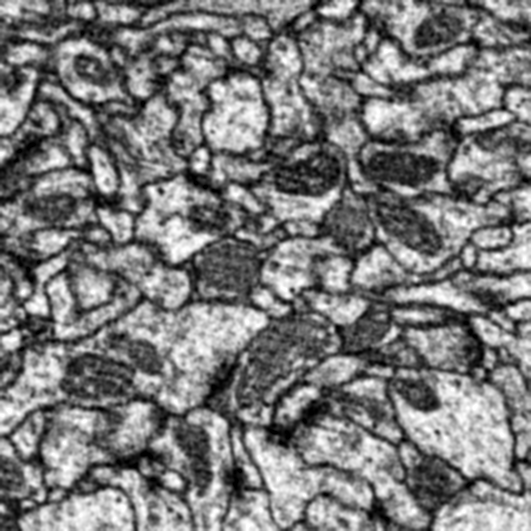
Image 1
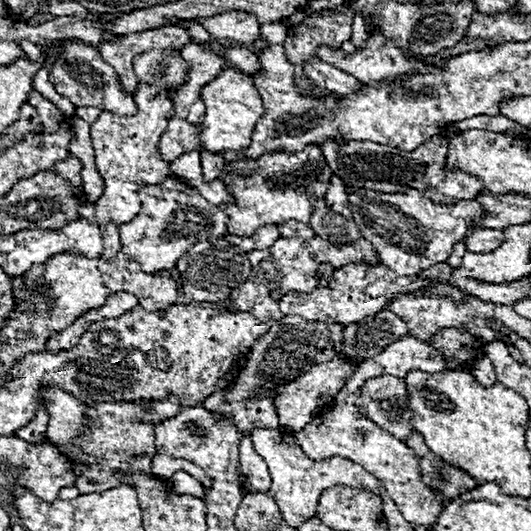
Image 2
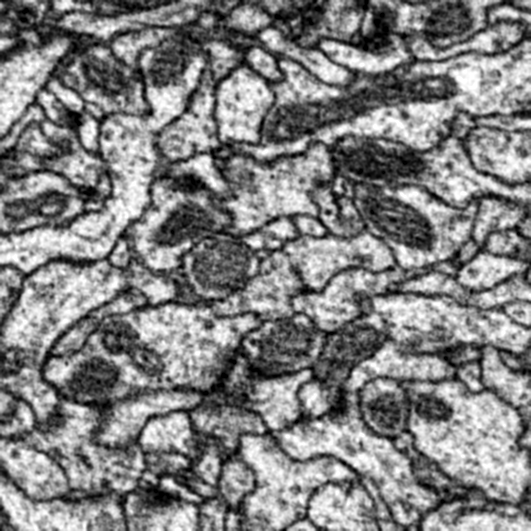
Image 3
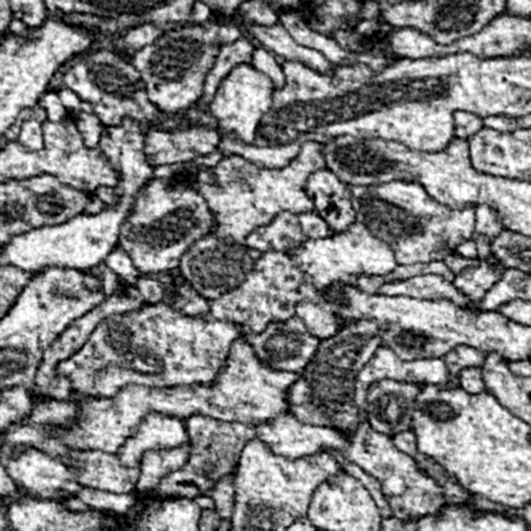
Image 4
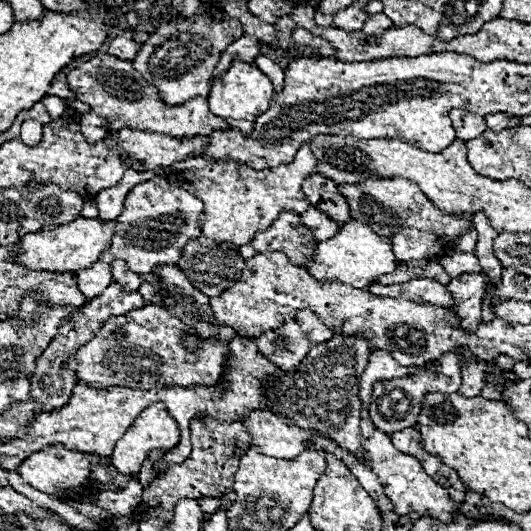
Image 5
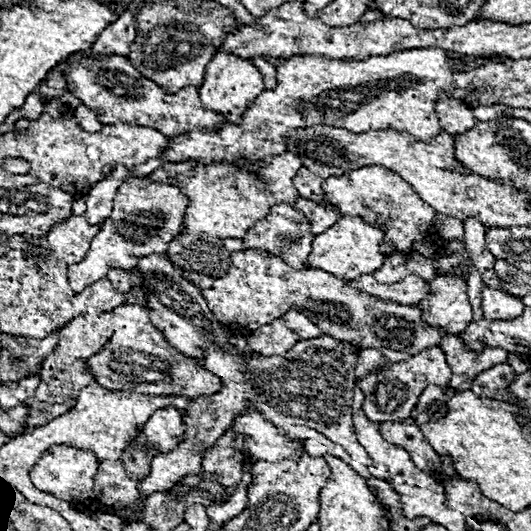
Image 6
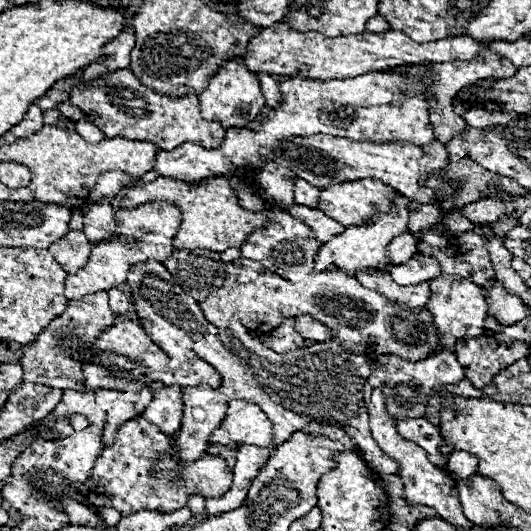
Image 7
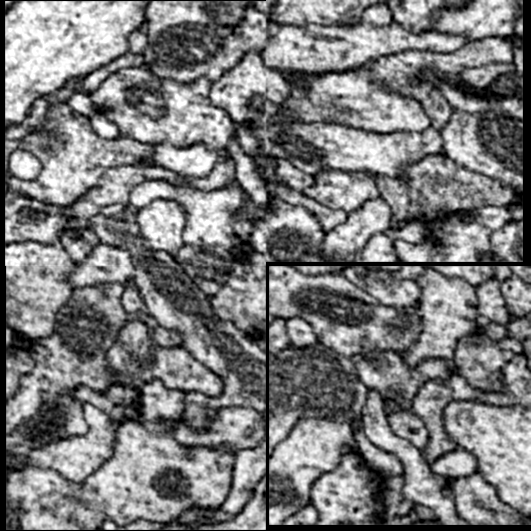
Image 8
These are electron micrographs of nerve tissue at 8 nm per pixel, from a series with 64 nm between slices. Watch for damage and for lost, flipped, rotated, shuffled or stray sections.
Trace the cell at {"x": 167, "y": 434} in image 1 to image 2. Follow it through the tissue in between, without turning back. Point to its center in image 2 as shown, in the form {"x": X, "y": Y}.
{"x": 196, "y": 436}

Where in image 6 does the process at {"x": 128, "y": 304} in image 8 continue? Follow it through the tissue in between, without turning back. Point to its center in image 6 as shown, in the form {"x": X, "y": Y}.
{"x": 121, "y": 281}

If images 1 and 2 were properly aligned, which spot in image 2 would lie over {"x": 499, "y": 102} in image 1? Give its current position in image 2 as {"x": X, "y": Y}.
{"x": 489, "y": 104}

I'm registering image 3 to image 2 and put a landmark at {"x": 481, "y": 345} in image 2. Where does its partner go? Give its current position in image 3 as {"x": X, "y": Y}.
{"x": 471, "y": 347}

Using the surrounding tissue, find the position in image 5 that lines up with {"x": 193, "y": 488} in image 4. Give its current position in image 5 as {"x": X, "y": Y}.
{"x": 193, "y": 488}

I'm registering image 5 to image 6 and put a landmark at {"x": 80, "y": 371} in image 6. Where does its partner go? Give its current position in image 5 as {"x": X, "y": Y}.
{"x": 71, "y": 365}

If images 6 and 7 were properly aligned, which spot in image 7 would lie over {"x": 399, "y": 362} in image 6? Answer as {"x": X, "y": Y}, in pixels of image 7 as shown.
{"x": 416, "y": 362}

